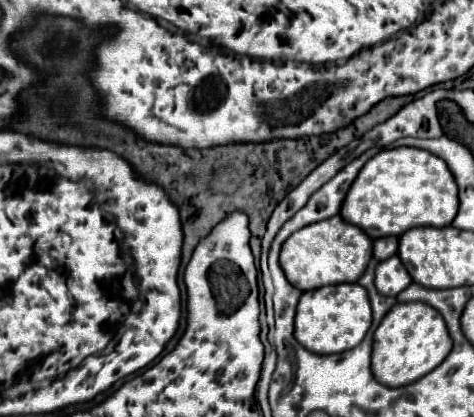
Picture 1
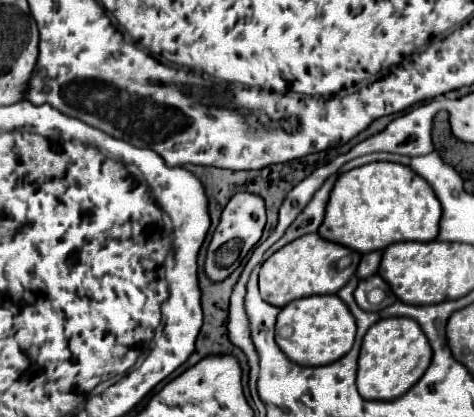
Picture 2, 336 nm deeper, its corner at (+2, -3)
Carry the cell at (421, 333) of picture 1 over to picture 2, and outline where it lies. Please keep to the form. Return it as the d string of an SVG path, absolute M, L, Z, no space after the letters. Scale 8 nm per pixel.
M385 318L375 322L361 344L357 390L365 400L395 400L403 396L429 368L431 346L413 318Z

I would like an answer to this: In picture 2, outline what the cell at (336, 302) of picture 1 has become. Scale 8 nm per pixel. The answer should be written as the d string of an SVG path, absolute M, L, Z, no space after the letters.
M307 296L281 308L275 340L283 354L301 366L325 366L345 356L355 340L355 320L339 296Z

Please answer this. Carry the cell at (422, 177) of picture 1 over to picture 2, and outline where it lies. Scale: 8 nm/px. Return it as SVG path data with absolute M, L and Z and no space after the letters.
M373 162L359 168L353 168L345 174L341 174L331 190L325 220L319 228L319 236L339 242L341 246L347 246L353 252L367 254L375 250L385 250L389 244L395 242L433 242L437 238L441 220L441 204L433 192L433 188L411 168L393 164L393 162Z

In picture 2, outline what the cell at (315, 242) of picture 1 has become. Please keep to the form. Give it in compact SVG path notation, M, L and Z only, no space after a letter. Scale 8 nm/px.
M317 234L301 236L281 250L277 250L273 256L269 256L259 270L259 290L261 298L277 308L283 308L285 304L313 296L313 294L337 294L355 274L355 268L359 264L359 254L353 250L347 250L341 244L329 242Z

